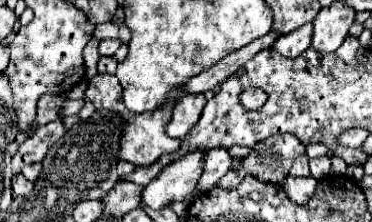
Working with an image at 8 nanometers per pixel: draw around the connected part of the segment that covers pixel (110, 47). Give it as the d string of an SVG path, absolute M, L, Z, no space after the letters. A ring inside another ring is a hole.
M103 39L99 43L100 56L112 56L116 50L120 47L121 43L119 39Z

